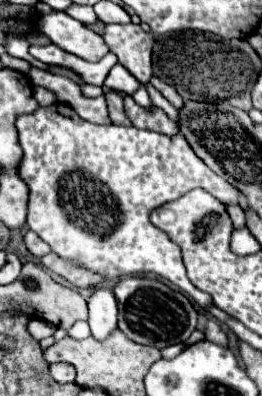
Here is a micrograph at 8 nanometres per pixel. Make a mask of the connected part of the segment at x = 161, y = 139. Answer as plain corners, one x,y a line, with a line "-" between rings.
54,103
50,107
40,107
34,113
20,115
16,119
18,139
24,149
24,159
20,163
20,177
30,189
28,201
28,227
44,239
50,249
64,261
82,265
88,271
102,275
104,279
124,279
142,273
154,273
188,293
202,309
212,305
212,297
196,289
188,277
182,263
180,247
170,241
170,237
154,227
148,219
150,211
182,197
190,189
202,187
214,193
224,205
238,205
240,189
230,185
226,179
216,175
204,165
190,149
186,139
178,135
164,135
150,129
136,129
124,125
98,125
80,119
68,105

